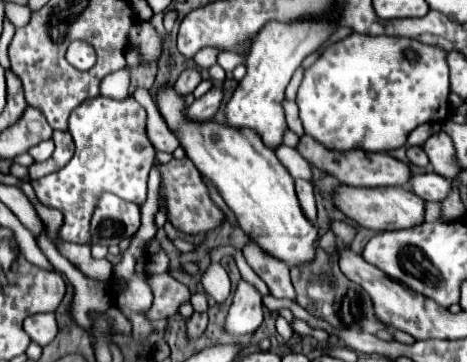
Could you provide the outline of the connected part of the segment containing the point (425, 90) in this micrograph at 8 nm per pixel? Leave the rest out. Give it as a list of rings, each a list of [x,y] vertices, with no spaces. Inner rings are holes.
[[[353,33],[341,41],[337,41],[335,45],[331,45],[303,75],[303,81],[299,85],[299,91],[297,91],[297,105],[299,105],[299,113],[301,113],[301,121],[303,121],[303,129],[305,129],[305,135],[313,137],[315,141],[319,141],[321,145],[325,145],[327,149],[333,149],[333,151],[351,151],[351,149],[363,149],[363,151],[393,151],[397,147],[403,147],[405,141],[407,141],[407,135],[430,121],[439,121],[439,110],[444,111],[444,108],[448,105],[449,111],[449,65],[447,65],[447,51],[445,49],[439,49],[437,45],[425,45],[421,41],[415,41],[415,39],[405,39],[405,37],[361,37],[359,33]],[[405,49],[413,49],[419,59],[415,65],[411,65],[405,57],[403,57],[403,51]]]

